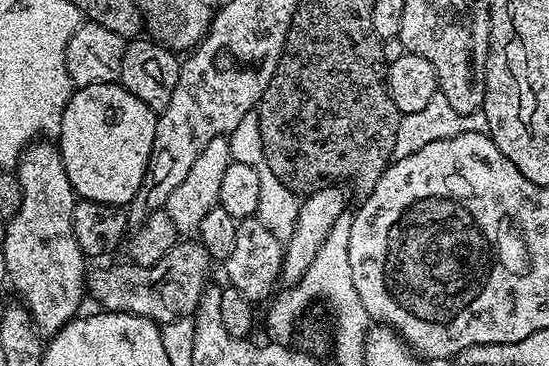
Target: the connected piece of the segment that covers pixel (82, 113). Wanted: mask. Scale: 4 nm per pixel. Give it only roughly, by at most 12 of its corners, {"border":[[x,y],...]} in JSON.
{"border":[[117,82],[76,87],[59,131],[74,195],[128,207],[158,115]]}

